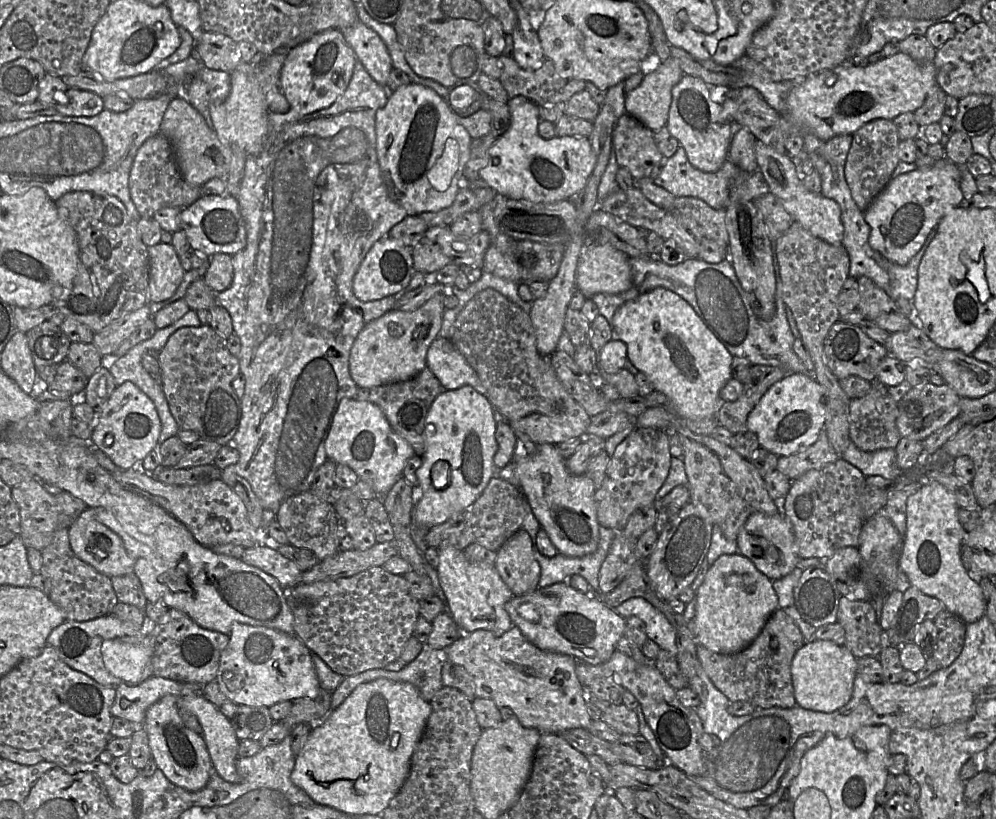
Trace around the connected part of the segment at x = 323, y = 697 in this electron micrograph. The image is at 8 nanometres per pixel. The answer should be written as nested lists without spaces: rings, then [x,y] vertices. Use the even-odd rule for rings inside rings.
[[[320,687],[320,691],[315,698],[300,698],[292,701],[289,714],[283,719],[287,728],[294,728],[299,723],[307,723],[317,726],[332,712],[332,694]]]

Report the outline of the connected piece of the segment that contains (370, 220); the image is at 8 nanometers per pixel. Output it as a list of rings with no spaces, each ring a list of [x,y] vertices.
[[[357,60],[352,78],[344,93],[328,108],[310,114],[300,114],[290,108],[285,113],[271,112],[268,116],[269,130],[262,151],[246,157],[244,175],[241,180],[237,200],[246,229],[246,246],[232,255],[233,280],[231,285],[217,294],[217,304],[227,310],[233,325],[233,334],[241,343],[238,358],[240,374],[245,381],[244,393],[240,398],[241,417],[235,435],[228,443],[239,453],[238,461],[226,467],[243,477],[251,486],[263,509],[274,513],[286,499],[308,491],[317,469],[328,460],[325,440],[332,418],[343,398],[355,398],[357,388],[349,370],[351,348],[360,331],[372,320],[381,317],[395,307],[396,297],[387,296],[380,300],[362,301],[353,293],[353,279],[365,256],[380,239],[388,236],[390,230],[408,214],[406,210],[390,199],[376,151],[376,112],[383,108],[389,98],[388,89],[378,84]]]

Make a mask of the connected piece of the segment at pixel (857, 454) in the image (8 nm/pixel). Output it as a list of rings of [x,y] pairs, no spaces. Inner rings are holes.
[[[850,442],[840,458],[857,467],[865,477],[882,476],[886,479],[895,479],[905,472],[897,466],[896,452],[893,448],[866,452]]]

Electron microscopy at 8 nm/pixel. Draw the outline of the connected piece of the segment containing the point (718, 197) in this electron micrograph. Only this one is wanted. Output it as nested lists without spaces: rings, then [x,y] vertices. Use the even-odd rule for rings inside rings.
[[[679,146],[675,154],[664,160],[660,175],[653,179],[653,183],[660,186],[675,197],[694,197],[703,200],[713,209],[725,209],[728,203],[729,190],[739,172],[742,172],[730,160],[726,160],[716,172],[703,172],[693,167],[683,147]]]

